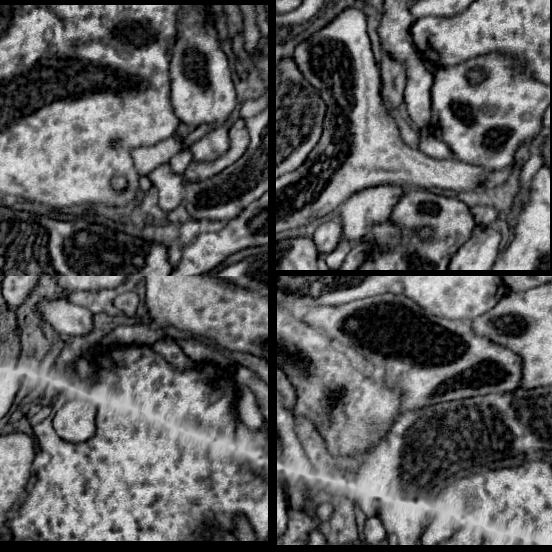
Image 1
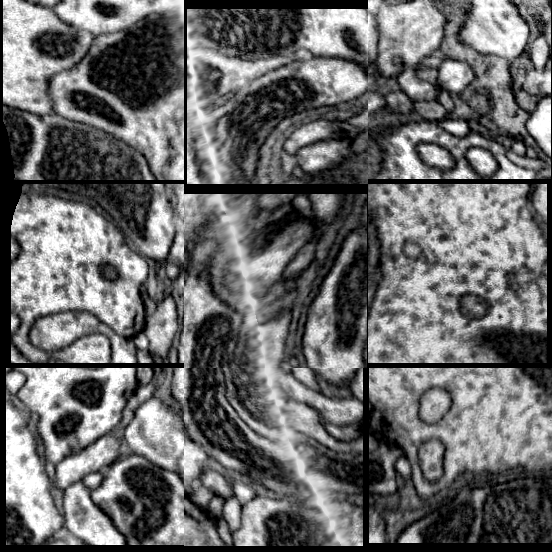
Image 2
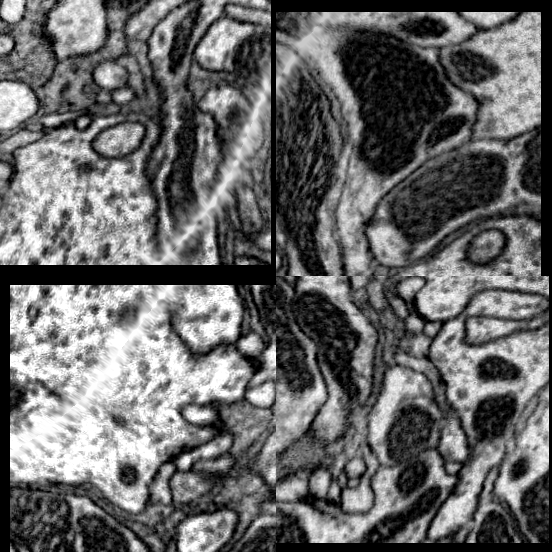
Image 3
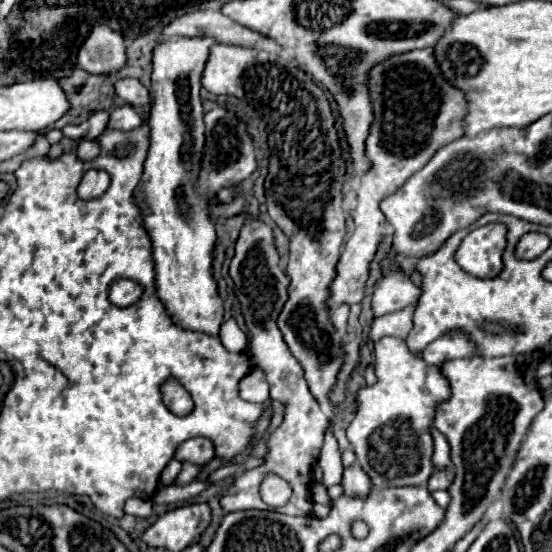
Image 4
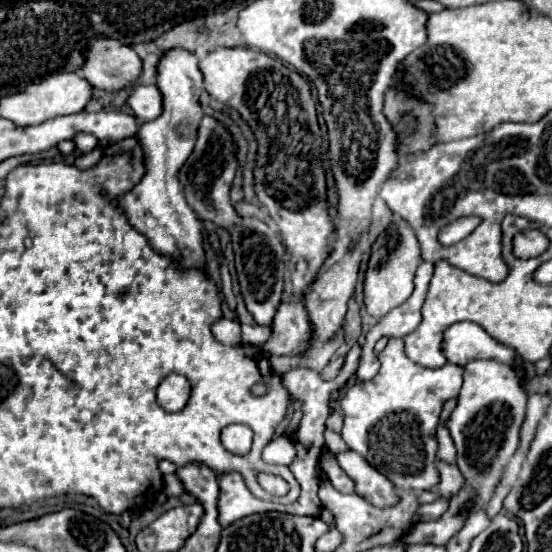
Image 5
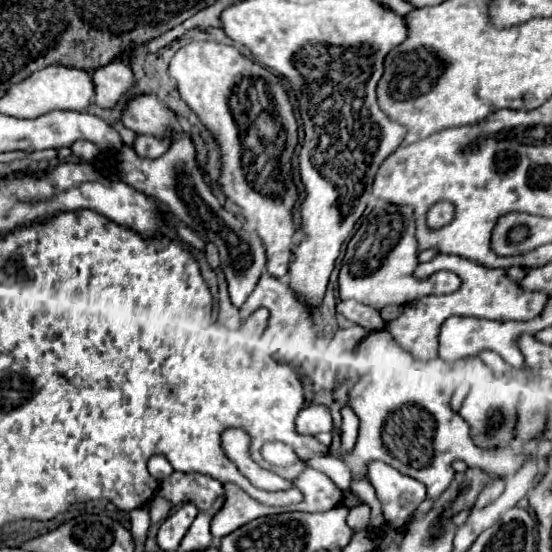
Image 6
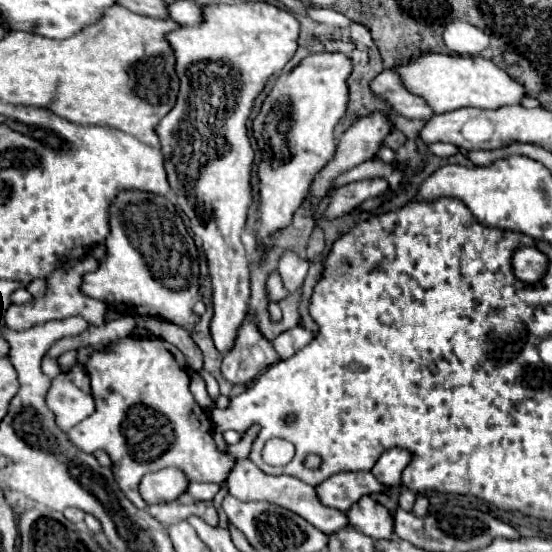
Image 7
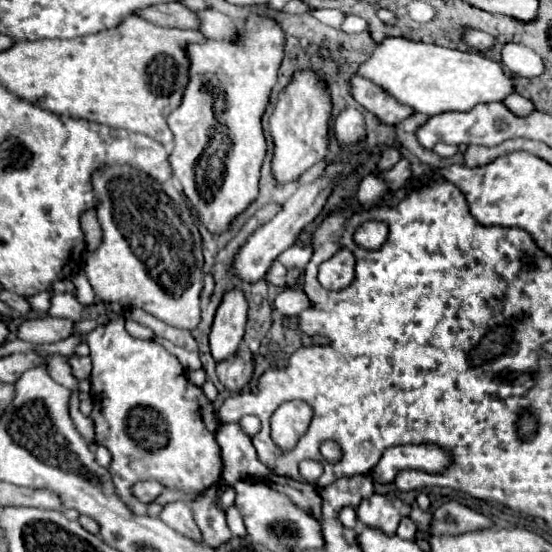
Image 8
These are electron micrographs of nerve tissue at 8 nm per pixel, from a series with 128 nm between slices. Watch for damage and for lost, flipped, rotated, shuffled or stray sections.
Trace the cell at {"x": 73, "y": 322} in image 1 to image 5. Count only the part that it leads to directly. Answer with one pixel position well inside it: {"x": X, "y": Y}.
{"x": 146, "y": 102}

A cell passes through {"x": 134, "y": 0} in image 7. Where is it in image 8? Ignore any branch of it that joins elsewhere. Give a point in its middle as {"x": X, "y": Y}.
{"x": 174, "y": 15}

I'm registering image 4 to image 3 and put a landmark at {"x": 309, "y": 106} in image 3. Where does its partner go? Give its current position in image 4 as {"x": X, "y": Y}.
{"x": 318, "y": 107}

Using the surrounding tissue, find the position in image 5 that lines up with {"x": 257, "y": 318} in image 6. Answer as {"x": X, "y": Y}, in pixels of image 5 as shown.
{"x": 279, "y": 322}

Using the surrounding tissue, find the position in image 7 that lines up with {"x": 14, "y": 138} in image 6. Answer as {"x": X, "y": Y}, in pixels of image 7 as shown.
{"x": 521, "y": 138}

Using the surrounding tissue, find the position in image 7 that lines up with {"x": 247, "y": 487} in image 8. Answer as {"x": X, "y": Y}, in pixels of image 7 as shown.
{"x": 247, "y": 485}

